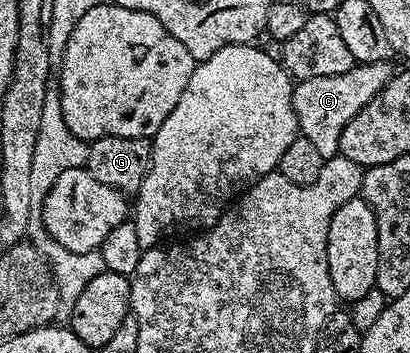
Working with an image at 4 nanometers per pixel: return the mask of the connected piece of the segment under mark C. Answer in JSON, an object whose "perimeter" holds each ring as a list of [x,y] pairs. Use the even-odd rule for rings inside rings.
{"perimeter":[[[385,61],[361,65],[356,63],[352,69],[345,71],[345,75],[325,75],[321,79],[305,79],[298,82],[291,90],[293,111],[297,115],[300,134],[313,143],[313,147],[321,156],[340,156],[339,144],[341,131],[365,107],[365,103],[373,100],[377,94],[388,85],[393,76],[392,66]]]}

